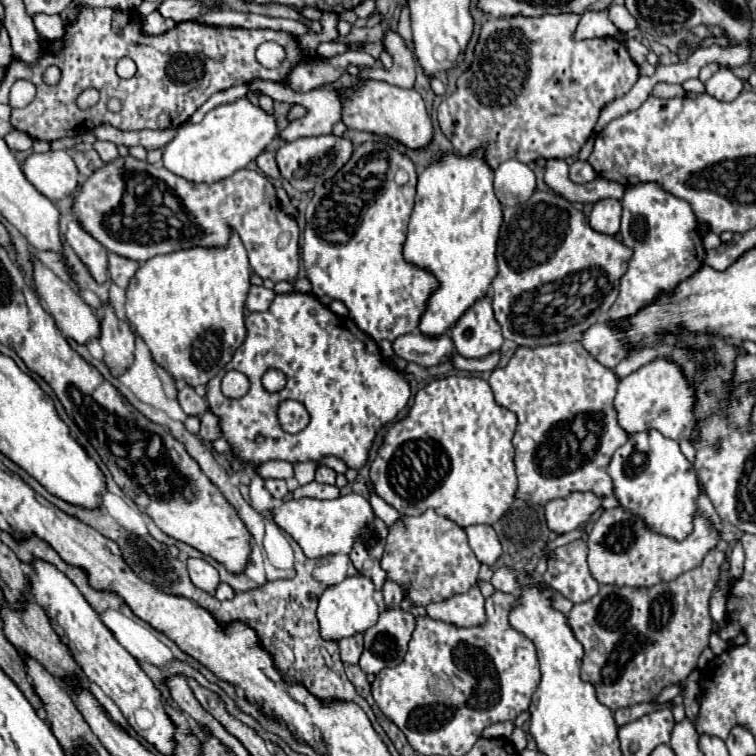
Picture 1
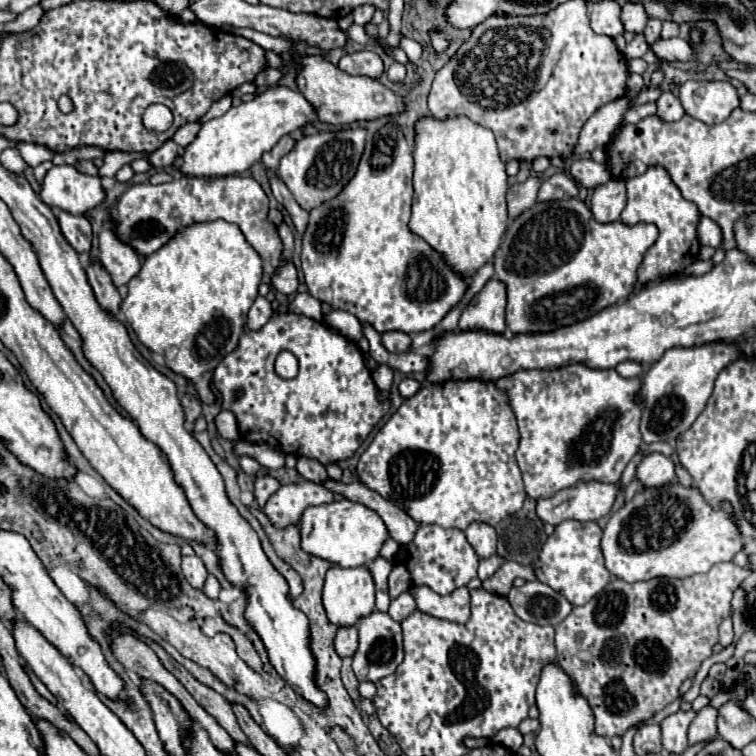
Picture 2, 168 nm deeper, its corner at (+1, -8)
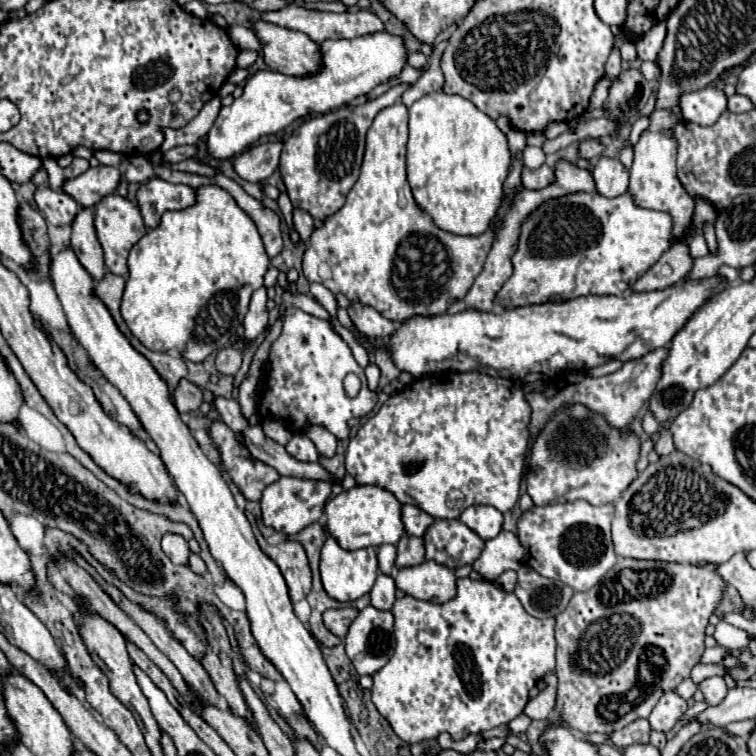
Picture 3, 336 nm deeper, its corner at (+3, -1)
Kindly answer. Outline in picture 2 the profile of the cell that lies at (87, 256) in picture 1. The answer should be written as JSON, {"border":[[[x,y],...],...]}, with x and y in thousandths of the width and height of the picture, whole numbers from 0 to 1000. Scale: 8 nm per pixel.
{"border":[[[79,278],[77,280],[77,296],[79,296],[79,304],[82,304],[85,315],[90,317],[90,323],[103,336],[116,336],[119,333],[122,304],[119,304],[119,294],[111,286],[98,286],[93,280]]]}

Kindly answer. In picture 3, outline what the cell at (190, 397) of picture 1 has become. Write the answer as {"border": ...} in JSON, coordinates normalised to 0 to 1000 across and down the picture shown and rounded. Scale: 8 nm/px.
{"border":[[[249,501],[238,504],[235,515],[230,517],[230,536],[233,536],[233,541],[238,546],[257,546],[257,544],[262,544],[267,530],[270,530],[267,520],[265,520],[265,515],[257,507],[251,507]]]}

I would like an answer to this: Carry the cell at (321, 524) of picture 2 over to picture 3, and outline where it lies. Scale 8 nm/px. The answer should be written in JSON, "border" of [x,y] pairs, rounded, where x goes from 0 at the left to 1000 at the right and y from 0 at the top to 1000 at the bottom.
{"border":[[[471,642],[468,647],[452,649],[429,668],[429,681],[431,708],[444,713],[444,718],[458,729],[526,718],[534,708],[534,694],[529,689],[529,665],[519,652],[495,642]]]}

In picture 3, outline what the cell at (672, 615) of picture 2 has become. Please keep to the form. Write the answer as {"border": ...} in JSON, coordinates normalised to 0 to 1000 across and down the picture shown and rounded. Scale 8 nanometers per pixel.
{"border":[[[817,739],[817,745],[778,782],[772,784],[759,784],[759,790],[754,792],[751,803],[735,816],[735,896],[738,896],[738,922],[735,922],[735,943],[741,946],[741,951],[746,951],[746,956],[759,964],[767,967],[772,972],[780,970],[810,970],[815,964],[825,964],[828,959],[833,959],[841,951],[857,948],[865,938],[865,933],[870,930],[870,925],[884,917],[892,914],[905,898],[913,896],[915,882],[926,874],[929,864],[931,864],[931,845],[934,845],[934,829],[937,829],[937,819],[939,813],[947,808],[947,803],[952,800],[955,790],[960,784],[960,769],[950,761],[950,747],[894,747],[894,745],[878,745],[878,742],[841,742],[841,739]]]}

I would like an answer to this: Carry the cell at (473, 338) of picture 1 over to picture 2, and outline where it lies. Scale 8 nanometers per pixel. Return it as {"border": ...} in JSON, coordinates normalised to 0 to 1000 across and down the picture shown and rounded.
{"border":[[[648,368],[643,378],[616,402],[608,418],[606,437],[646,437],[667,439],[667,407],[669,407],[669,376],[659,368]]]}

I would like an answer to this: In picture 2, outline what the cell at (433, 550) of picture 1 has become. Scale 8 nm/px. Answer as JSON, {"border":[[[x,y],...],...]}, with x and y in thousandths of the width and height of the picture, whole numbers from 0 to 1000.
{"border":[[[556,693],[548,714],[537,722],[529,722],[524,743],[542,754],[545,772],[563,772],[579,786],[595,786],[601,778],[616,775],[624,765],[630,765],[635,738],[627,725],[622,725],[611,701],[585,698],[577,693]]]}

